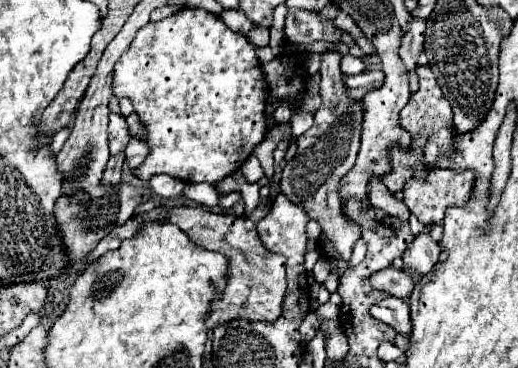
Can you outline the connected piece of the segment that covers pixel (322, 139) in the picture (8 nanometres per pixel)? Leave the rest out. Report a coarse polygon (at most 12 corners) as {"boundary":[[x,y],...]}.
{"boundary":[[340,51],[320,55],[322,107],[296,139],[282,193],[350,261],[362,229],[338,183],[358,153],[362,105]]}

